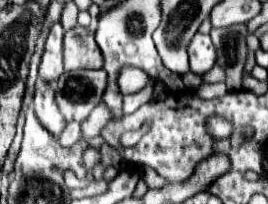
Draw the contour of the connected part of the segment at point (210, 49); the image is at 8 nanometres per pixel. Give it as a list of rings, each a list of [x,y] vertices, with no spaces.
[[[197,33],[189,45],[189,67],[191,72],[202,75],[215,65],[215,47],[209,35]]]

